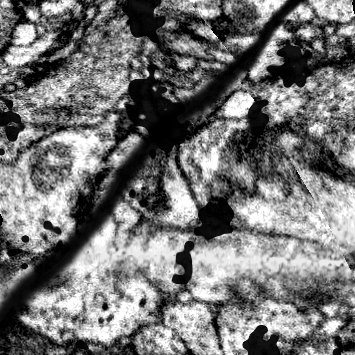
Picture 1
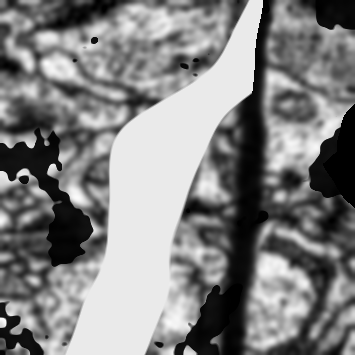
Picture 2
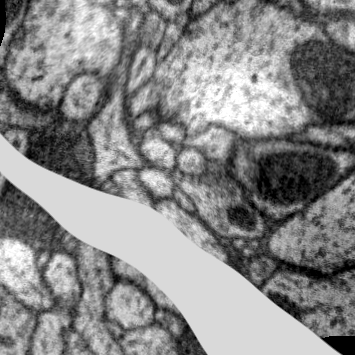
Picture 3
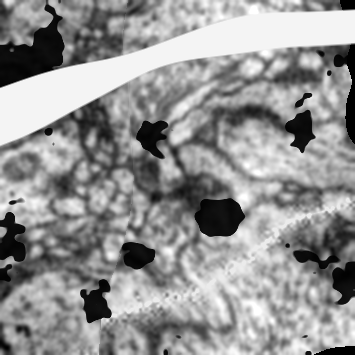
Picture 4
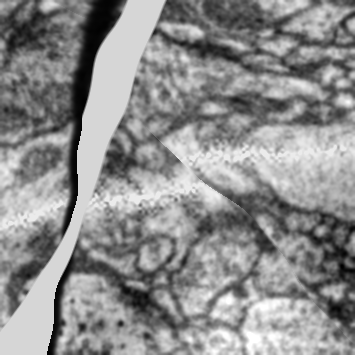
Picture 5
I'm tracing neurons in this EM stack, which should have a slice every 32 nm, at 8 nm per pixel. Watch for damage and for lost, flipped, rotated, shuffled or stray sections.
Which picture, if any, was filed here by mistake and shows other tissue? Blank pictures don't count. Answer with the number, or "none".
3

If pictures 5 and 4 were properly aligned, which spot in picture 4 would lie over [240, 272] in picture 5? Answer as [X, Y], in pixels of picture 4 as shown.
[190, 233]

